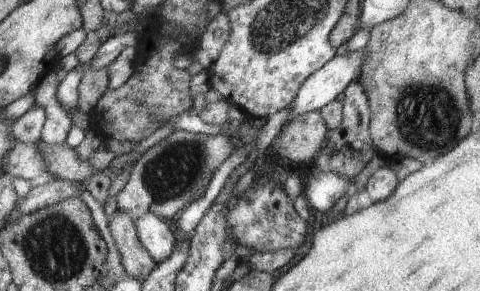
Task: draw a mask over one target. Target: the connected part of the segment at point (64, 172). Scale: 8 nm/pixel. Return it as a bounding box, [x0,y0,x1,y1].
[37,140,102,183]

